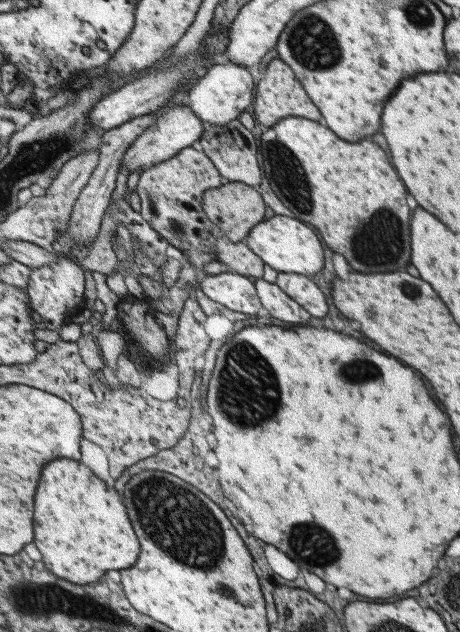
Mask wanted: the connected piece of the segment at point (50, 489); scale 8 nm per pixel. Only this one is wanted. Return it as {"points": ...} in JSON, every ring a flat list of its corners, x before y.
{"points":[[60,459,44,467,36,495,36,541,52,573,78,585,92,584,112,571,138,561,140,541,118,489,100,479,81,460]]}

